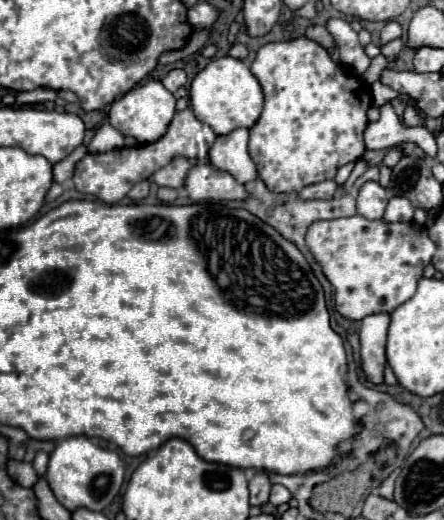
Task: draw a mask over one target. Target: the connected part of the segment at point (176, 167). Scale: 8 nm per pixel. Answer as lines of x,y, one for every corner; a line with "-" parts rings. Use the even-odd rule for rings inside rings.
174,157
166,167
154,171
148,181
158,183
160,187
180,189
184,185
184,177
186,177
186,173
188,173
190,167
192,167
190,159
186,159
186,157

